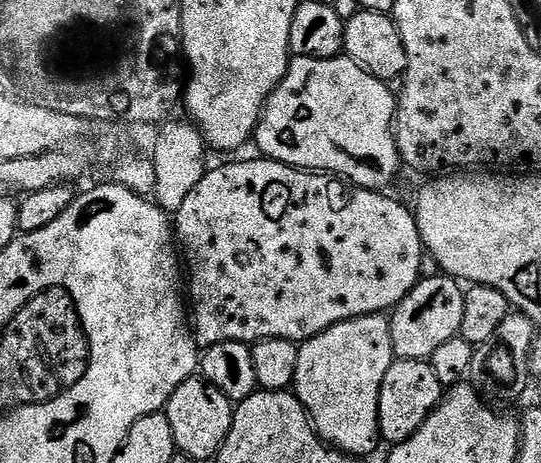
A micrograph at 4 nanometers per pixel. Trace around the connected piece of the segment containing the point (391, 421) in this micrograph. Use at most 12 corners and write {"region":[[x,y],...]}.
{"region":[[396,359],[378,397],[380,438],[406,441],[446,394],[431,362]]}

